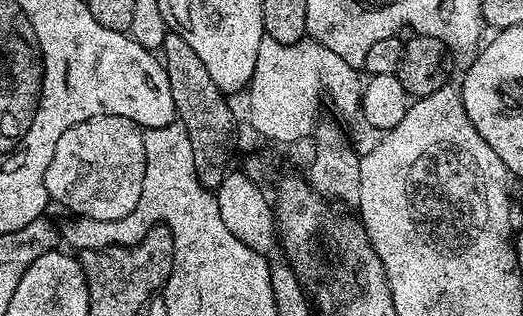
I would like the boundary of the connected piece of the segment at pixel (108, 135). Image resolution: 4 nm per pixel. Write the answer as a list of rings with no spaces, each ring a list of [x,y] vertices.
[[[123,116],[91,117],[66,129],[57,140],[56,151],[43,183],[48,197],[70,213],[97,222],[116,222],[137,208],[145,180],[144,133]]]

